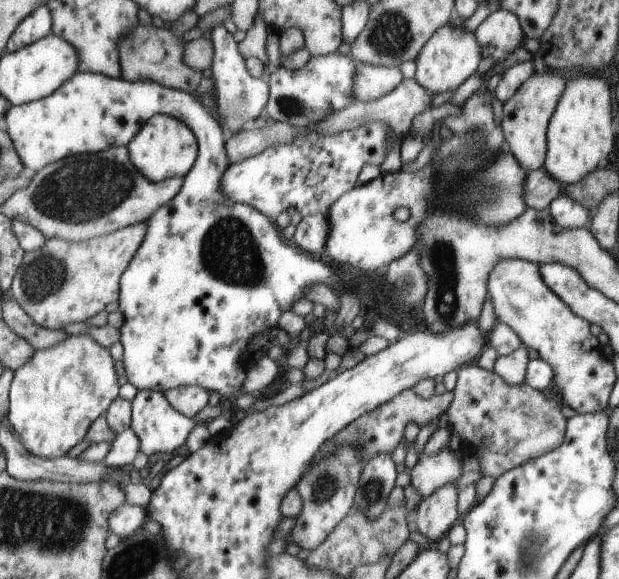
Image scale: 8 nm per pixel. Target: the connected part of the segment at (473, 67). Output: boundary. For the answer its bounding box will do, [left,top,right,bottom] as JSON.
[415,24,482,95]

